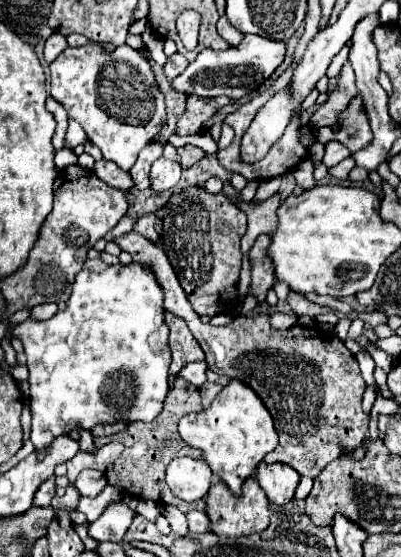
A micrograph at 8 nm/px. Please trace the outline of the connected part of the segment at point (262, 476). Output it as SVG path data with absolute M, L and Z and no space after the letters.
M261 461L257 467L255 477L259 479L259 485L263 487L265 495L275 505L285 505L293 499L293 493L299 485L299 473L283 463L265 463Z

